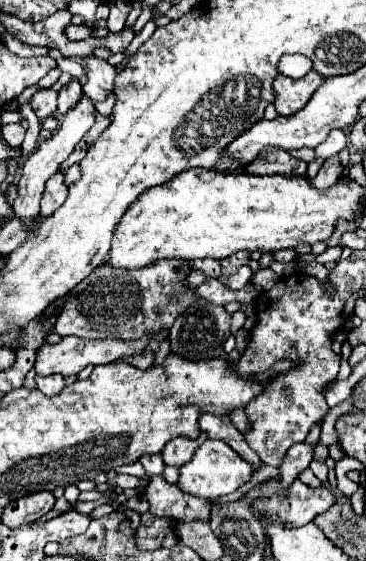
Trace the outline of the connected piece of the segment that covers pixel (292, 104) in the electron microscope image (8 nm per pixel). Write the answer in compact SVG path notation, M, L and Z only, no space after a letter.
M310 72L300 80L292 80L288 76L278 74L274 80L274 94L276 94L274 104L278 114L292 116L298 110L302 110L322 82L324 78L316 72Z

